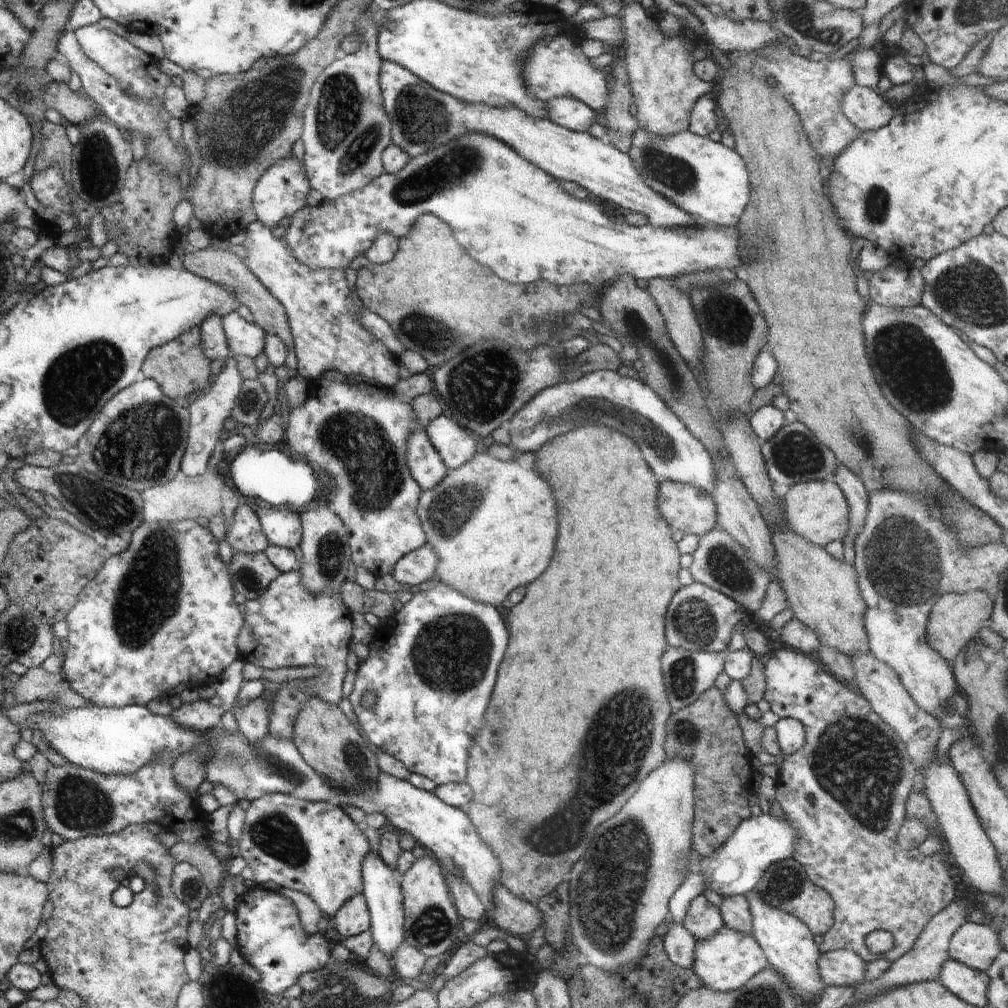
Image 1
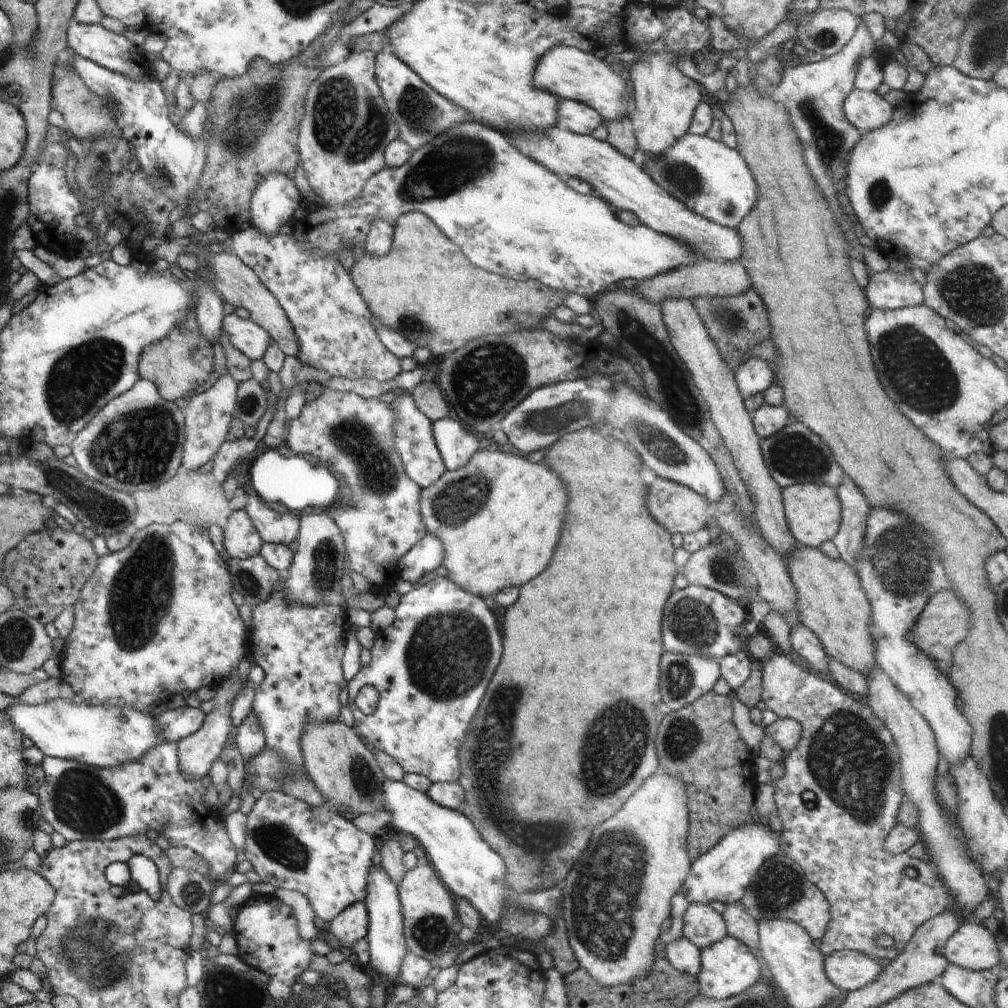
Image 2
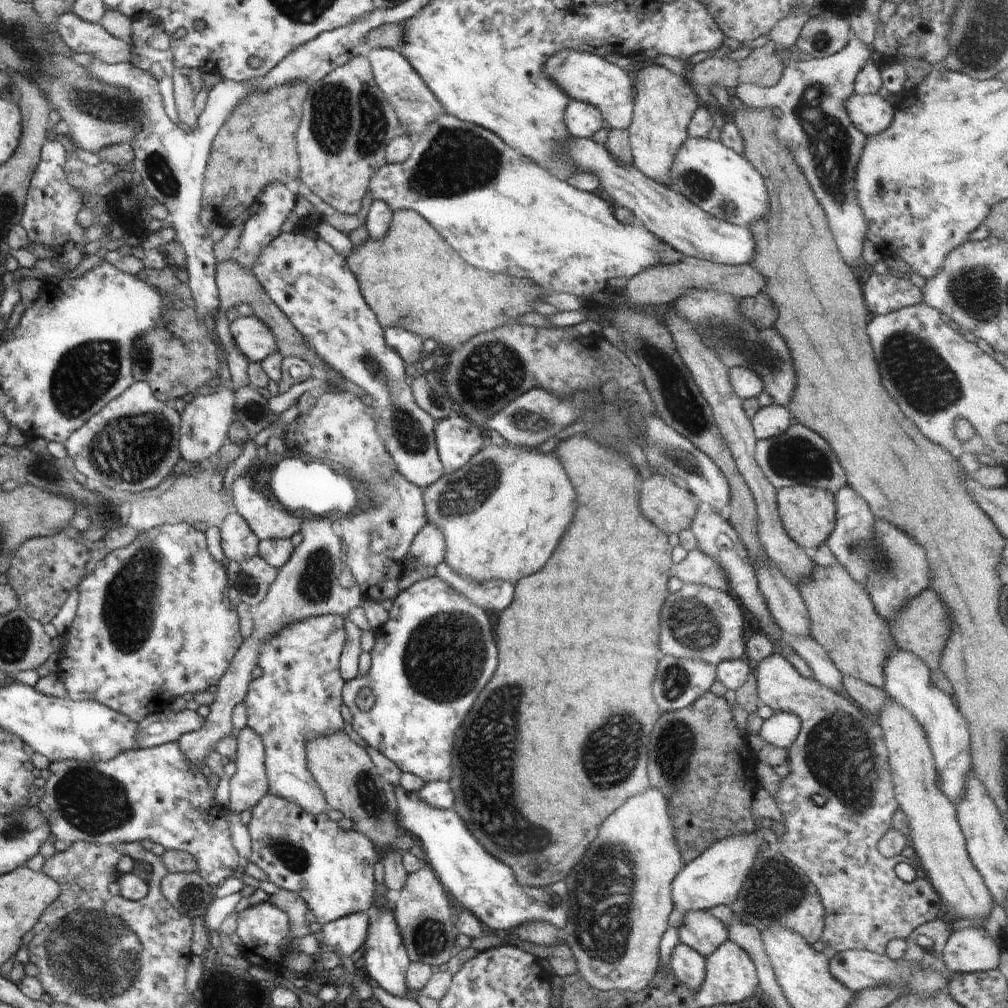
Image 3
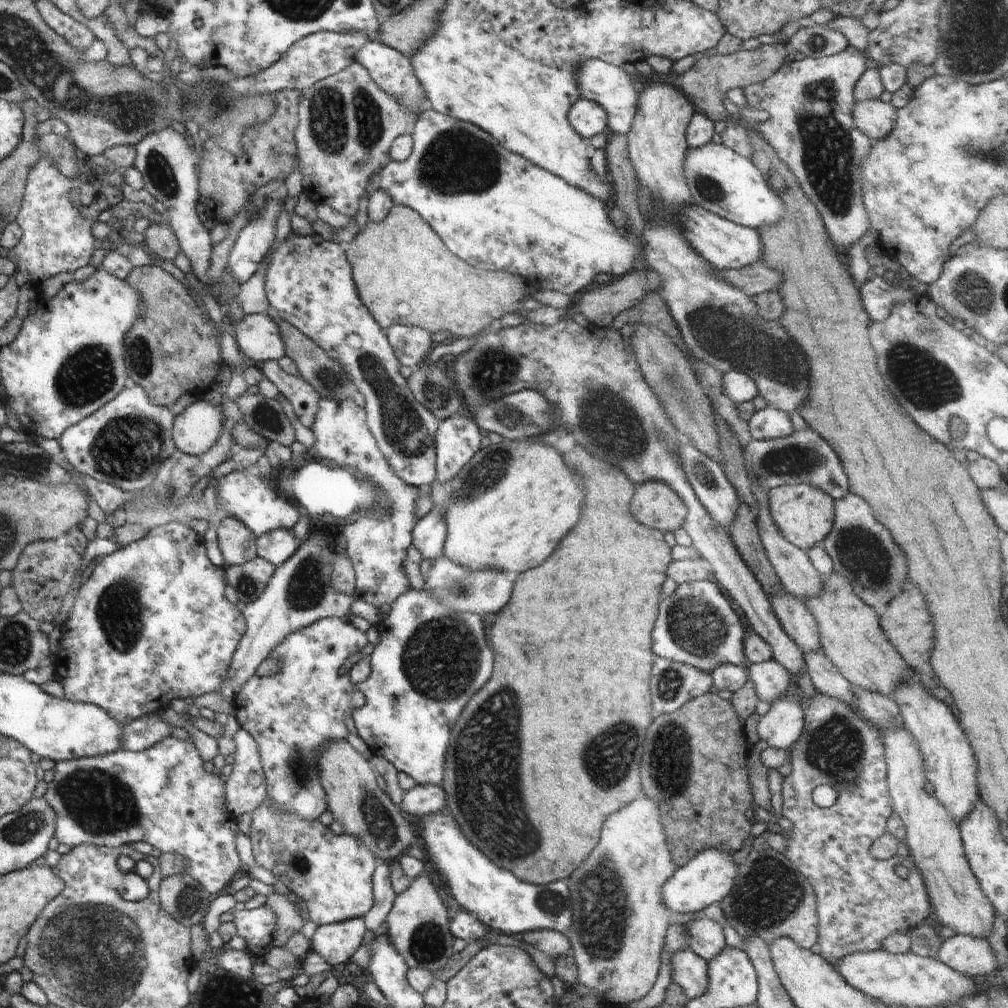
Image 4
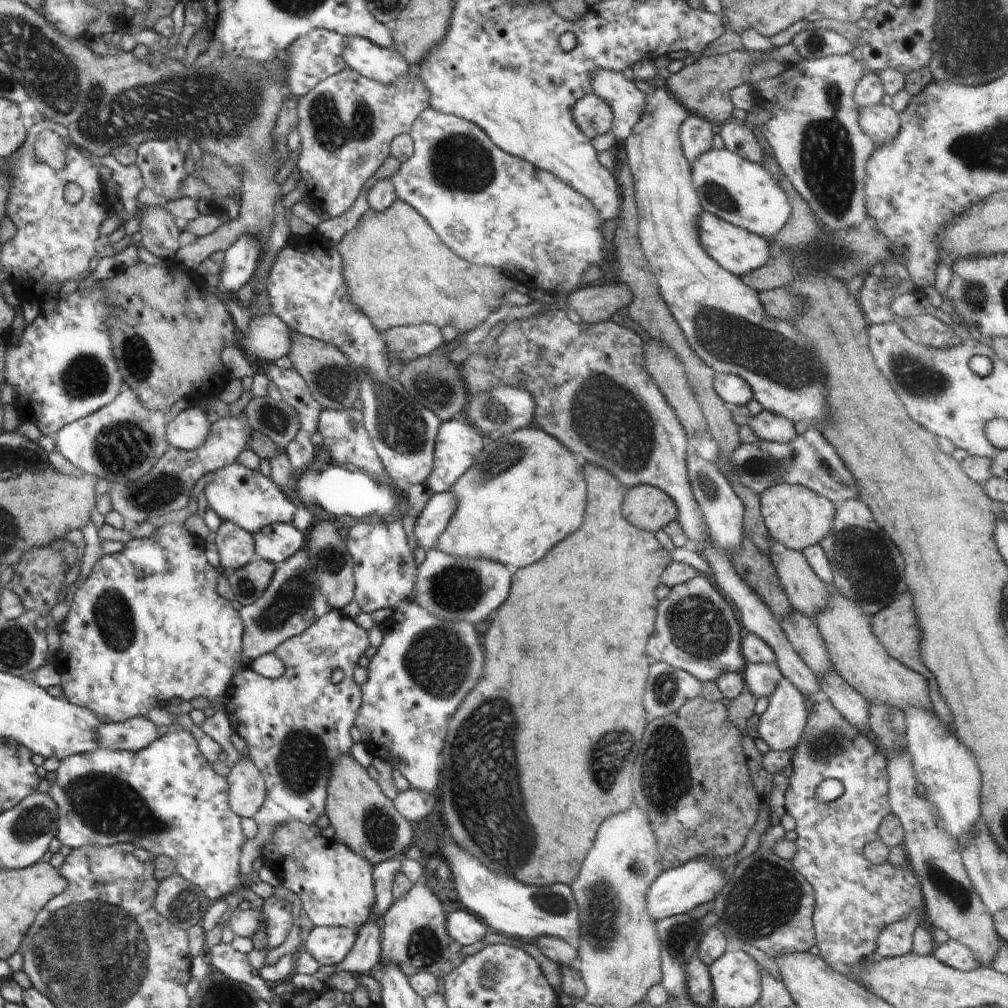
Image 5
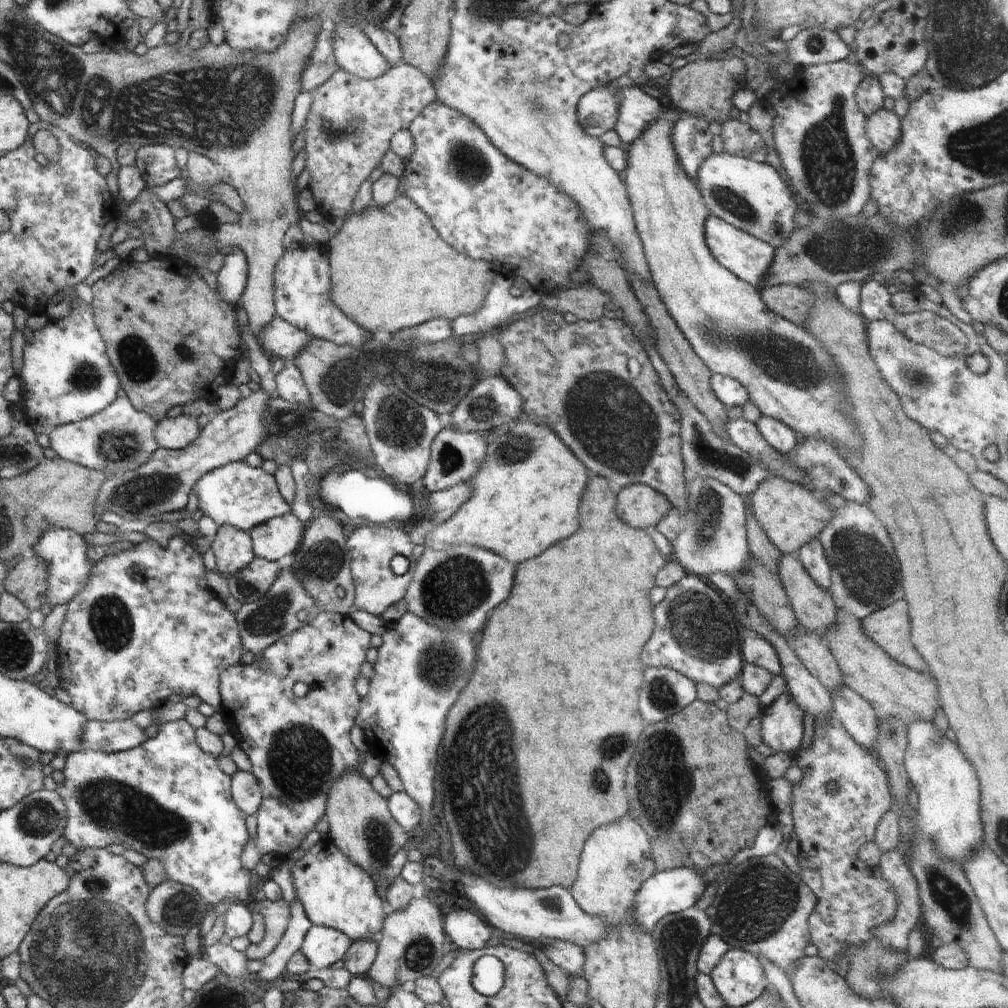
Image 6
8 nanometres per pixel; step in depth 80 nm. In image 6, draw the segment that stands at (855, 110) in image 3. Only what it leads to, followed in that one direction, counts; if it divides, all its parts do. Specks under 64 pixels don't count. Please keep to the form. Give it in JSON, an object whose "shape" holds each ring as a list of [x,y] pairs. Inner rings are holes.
{"shape":[[[882,107],[880,110],[867,116],[865,131],[870,142],[881,153],[891,151],[898,143],[903,131],[901,118]]]}

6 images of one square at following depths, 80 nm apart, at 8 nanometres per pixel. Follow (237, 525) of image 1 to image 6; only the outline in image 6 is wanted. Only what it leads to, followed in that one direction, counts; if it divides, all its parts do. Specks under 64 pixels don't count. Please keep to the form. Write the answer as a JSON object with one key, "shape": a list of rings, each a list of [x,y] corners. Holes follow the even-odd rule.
{"shape":[[[222,525],[219,527],[215,536],[211,538],[210,543],[211,550],[216,558],[216,572],[226,577],[242,571],[256,557],[250,533],[230,525]]]}

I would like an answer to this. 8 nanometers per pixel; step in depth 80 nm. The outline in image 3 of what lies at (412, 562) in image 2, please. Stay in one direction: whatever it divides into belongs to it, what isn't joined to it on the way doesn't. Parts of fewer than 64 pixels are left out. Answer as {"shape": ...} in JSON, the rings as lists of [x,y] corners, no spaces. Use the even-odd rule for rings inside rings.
{"shape":[[[427,522],[411,542],[407,557],[413,560],[412,570],[418,566],[434,566],[445,562],[445,538],[441,530]]]}

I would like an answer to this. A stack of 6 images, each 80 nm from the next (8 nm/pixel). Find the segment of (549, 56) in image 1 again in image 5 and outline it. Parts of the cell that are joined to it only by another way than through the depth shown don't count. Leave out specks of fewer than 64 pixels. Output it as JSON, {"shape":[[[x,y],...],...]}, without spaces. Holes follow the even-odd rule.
{"shape":[[[596,69],[591,76],[591,87],[610,106],[614,114],[610,130],[621,145],[645,111],[646,94],[636,88],[635,80],[610,69]]]}

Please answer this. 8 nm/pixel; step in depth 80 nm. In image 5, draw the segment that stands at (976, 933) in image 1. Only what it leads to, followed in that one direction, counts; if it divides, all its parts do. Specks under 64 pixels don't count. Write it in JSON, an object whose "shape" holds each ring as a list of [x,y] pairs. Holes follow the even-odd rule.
{"shape":[[[949,939],[941,945],[937,944],[933,950],[933,955],[940,962],[959,971],[971,971],[986,967],[981,966],[981,962],[969,946],[962,944],[962,941],[954,939]]]}

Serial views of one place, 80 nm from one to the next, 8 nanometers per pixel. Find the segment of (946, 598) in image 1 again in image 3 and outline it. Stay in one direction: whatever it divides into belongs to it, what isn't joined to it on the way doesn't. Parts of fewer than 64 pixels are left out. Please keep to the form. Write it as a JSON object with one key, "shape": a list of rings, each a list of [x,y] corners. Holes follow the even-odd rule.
{"shape":[[[926,590],[918,596],[918,600],[914,599],[909,607],[902,611],[900,615],[888,622],[889,633],[893,638],[894,644],[905,651],[914,653],[919,659],[925,662],[925,665],[932,672],[934,684],[938,684],[944,692],[954,694],[952,684],[946,676],[946,672],[940,666],[940,656],[942,650],[952,634],[952,623],[948,618],[948,608],[944,606],[944,602],[938,598],[938,594],[934,590]]]}

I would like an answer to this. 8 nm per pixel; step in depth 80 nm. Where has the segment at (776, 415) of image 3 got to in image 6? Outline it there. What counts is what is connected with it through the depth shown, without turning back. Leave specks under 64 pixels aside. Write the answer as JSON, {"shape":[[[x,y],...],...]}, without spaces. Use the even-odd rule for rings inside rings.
{"shape":[[[761,414],[754,423],[764,440],[778,453],[790,452],[798,444],[795,430],[775,418]]]}

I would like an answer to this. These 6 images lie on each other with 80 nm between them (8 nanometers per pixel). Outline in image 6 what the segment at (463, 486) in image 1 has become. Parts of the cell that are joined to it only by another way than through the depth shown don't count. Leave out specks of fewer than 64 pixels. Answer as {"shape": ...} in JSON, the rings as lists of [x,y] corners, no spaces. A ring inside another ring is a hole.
{"shape":[[[522,418],[521,420],[515,421],[506,434],[496,437],[494,442],[487,444],[486,458],[482,461],[481,467],[471,476],[471,479],[468,480],[468,484],[471,488],[471,497],[466,504],[461,504],[456,514],[453,514],[440,526],[437,526],[428,535],[425,535],[424,538],[415,536],[416,542],[422,543],[425,548],[438,550],[449,549],[454,545],[472,545],[490,552],[496,552],[498,556],[504,556],[504,558],[510,560],[510,562],[524,562],[524,560],[530,560],[530,558],[538,556],[540,552],[544,552],[548,546],[560,542],[562,538],[572,536],[572,534],[580,528],[578,506],[580,506],[580,496],[582,496],[582,492],[584,492],[586,480],[588,480],[586,468],[580,464],[580,460],[576,460],[576,456],[566,448],[566,445],[553,430],[550,430],[546,425],[535,425],[525,418]]]}

